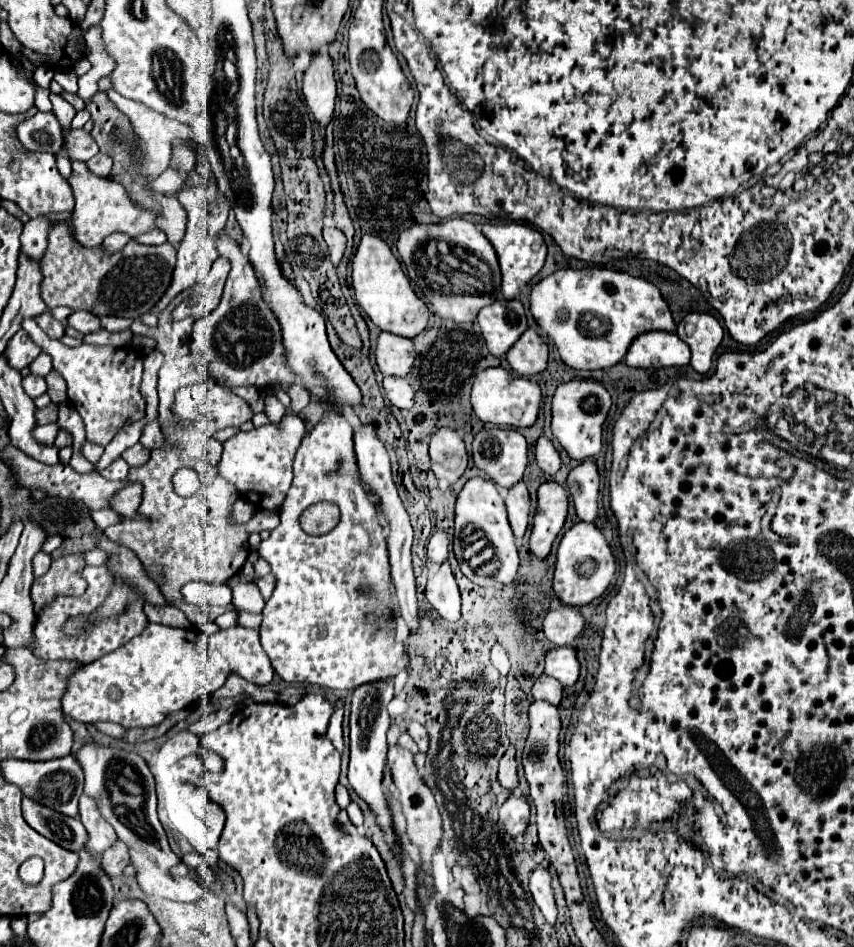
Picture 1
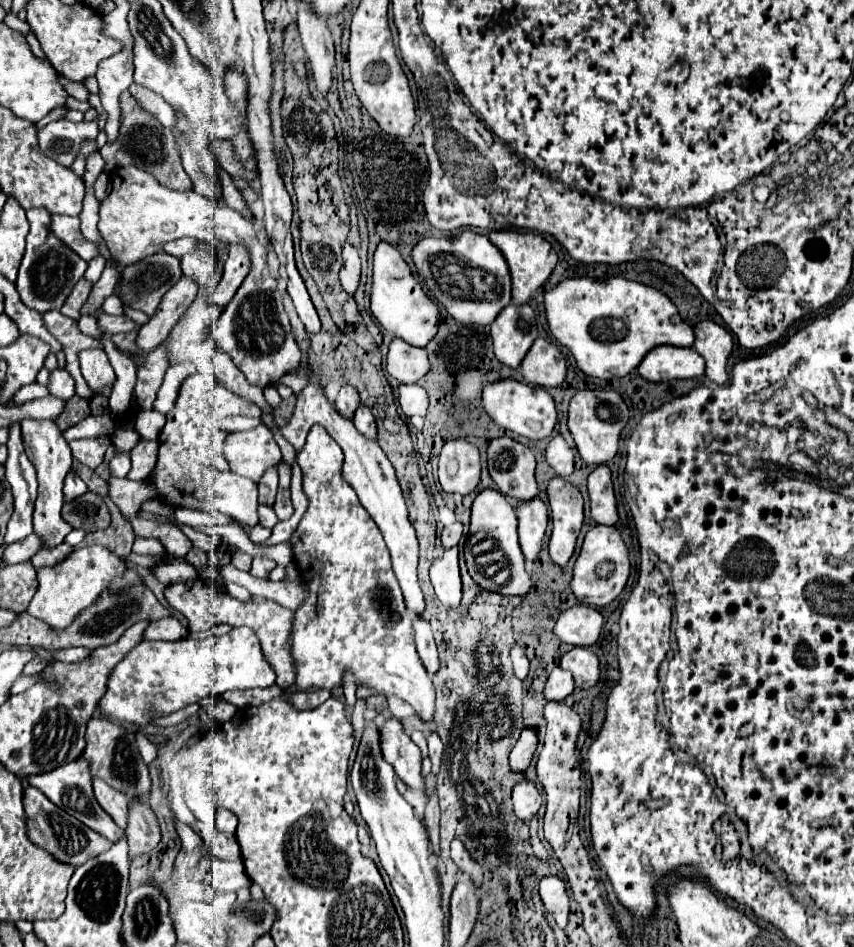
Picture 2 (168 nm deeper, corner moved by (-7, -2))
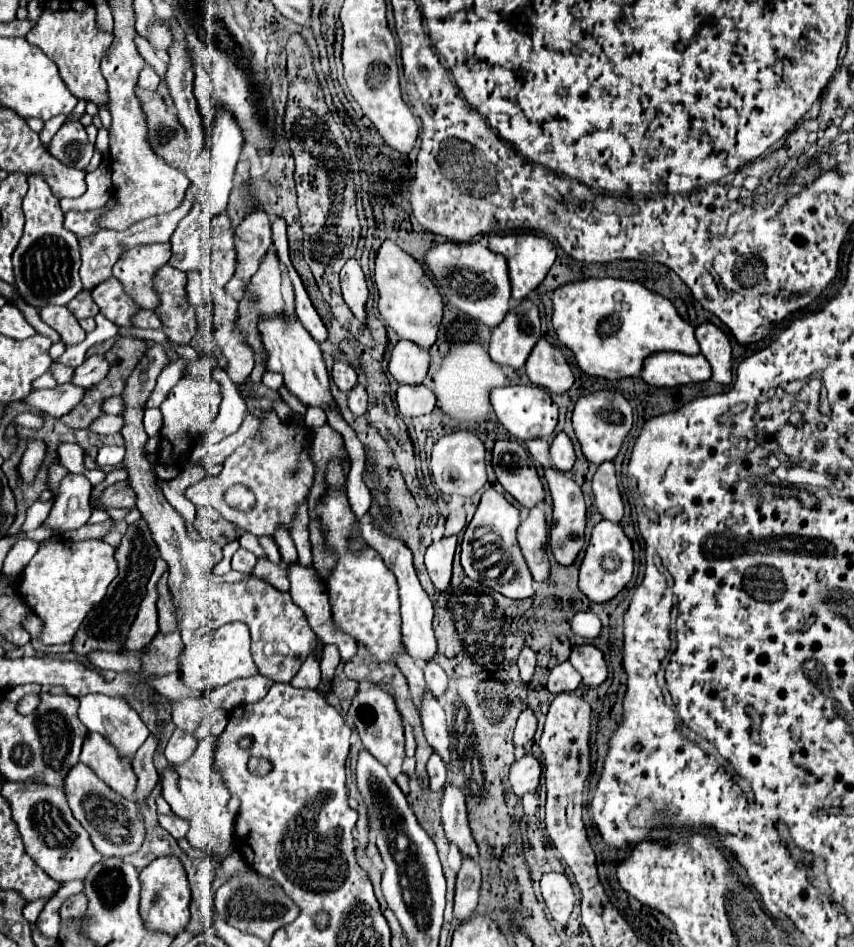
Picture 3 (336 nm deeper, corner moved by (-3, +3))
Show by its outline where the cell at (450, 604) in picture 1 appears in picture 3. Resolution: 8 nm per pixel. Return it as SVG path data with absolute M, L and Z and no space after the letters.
M449 536L431 544L425 552L425 566L429 578L439 592L445 592L451 584L451 564L455 546L457 546L457 536Z

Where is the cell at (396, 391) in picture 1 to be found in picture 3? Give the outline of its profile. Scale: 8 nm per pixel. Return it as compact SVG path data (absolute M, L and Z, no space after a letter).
M423 384L399 386L395 400L397 400L399 412L403 416L429 414L435 408L435 394L427 386L423 386Z

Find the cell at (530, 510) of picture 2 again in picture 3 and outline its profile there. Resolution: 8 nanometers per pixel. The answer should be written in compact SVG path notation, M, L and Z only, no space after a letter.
M539 506L531 508L529 510L529 516L519 524L519 530L517 530L517 542L519 542L519 548L523 552L523 558L533 574L533 578L537 582L543 582L547 576L549 576L549 560L545 558L545 546L547 546L547 528L545 528L545 516L543 516L543 510Z

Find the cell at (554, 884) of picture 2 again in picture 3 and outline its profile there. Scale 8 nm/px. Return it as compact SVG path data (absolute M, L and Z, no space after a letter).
M559 872L545 874L541 878L541 894L545 898L545 904L547 904L547 910L551 912L551 916L559 924L565 926L569 920L569 914L573 910L573 904L575 904L575 896L573 896L569 878Z

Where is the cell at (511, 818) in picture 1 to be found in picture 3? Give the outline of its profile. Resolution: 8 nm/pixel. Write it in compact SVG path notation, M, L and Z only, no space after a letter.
M525 754L521 760L517 760L509 772L509 782L517 798L535 792L539 786L539 778L541 778L541 764L533 754Z

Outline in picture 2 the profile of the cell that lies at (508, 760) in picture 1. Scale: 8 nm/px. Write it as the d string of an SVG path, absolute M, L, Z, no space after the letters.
M523 729L521 737L517 739L509 761L511 761L511 769L513 771L525 771L533 759L533 753L537 749L537 733L533 729Z

